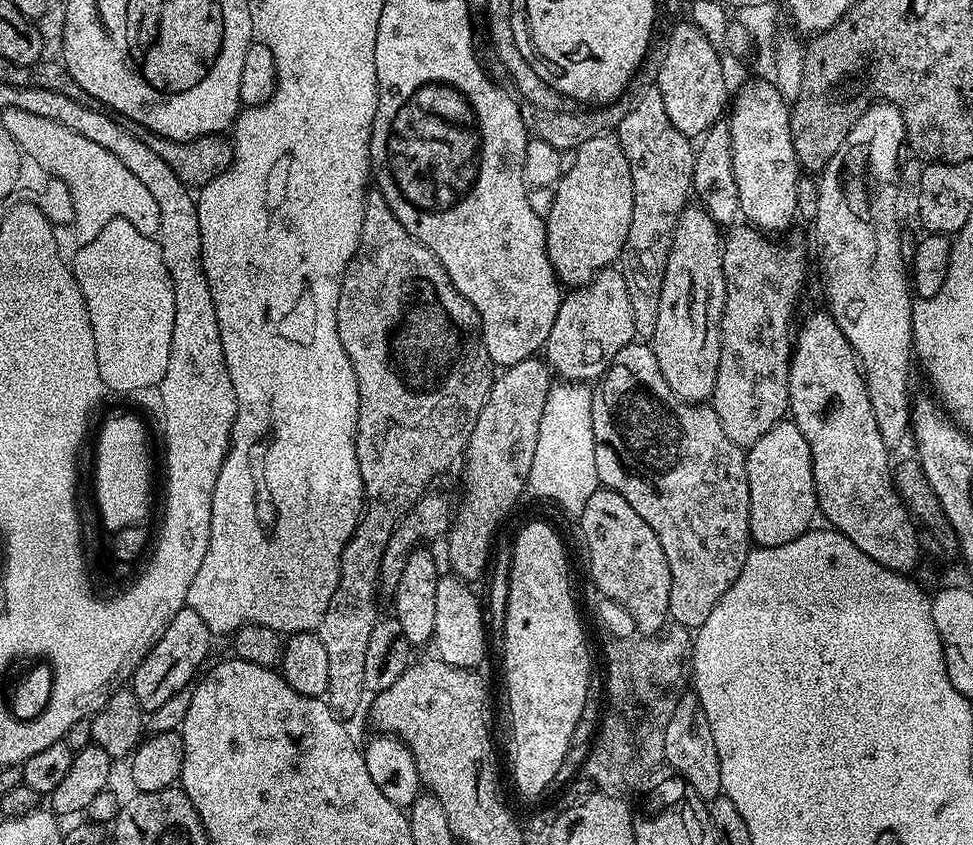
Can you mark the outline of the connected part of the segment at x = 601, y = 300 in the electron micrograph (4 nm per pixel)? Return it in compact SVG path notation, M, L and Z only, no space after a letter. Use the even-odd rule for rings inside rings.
M619 267L604 268L588 284L571 289L558 306L558 318L550 326L550 338L542 356L565 381L596 382L612 365L614 354L633 343L636 336L634 309L630 306L632 289Z

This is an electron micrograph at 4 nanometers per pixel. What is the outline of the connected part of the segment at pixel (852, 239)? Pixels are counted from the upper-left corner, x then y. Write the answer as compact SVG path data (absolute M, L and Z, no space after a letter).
M877 102L869 106L862 114L862 118L858 118L858 122L854 122L854 126L850 130L850 134L846 134L842 146L838 146L838 154L834 154L834 158L830 158L830 162L825 166L823 172L819 173L818 214L814 223L816 240L820 243L820 272L824 275L824 296L828 299L827 311L832 313L834 322L838 322L838 330L842 330L842 334L846 334L846 342L850 342L850 346L856 352L860 371L864 373L866 390L870 394L870 406L874 406L874 422L878 422L878 434L882 434L882 438L890 450L896 450L896 447L904 439L906 441L909 439L912 426L912 405L914 403L914 396L908 393L908 383L912 380L912 364L914 368L914 349L912 346L914 292L910 287L910 272L906 267L906 248L904 252L903 246L900 245L900 224L896 221L896 187L900 184L900 155L903 154L904 148L906 152L907 138L908 131L904 125L902 114L893 104Z

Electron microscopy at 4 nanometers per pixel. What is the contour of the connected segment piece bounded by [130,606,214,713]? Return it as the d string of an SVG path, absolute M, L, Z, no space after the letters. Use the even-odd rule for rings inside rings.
M187 606L178 610L174 618L170 618L166 630L158 637L155 646L142 658L142 662L130 677L132 692L145 713L158 710L162 702L185 691L197 679L198 673L205 667L204 659L212 648L212 640L214 634L206 626L206 622L202 622L202 618L198 618L198 614Z

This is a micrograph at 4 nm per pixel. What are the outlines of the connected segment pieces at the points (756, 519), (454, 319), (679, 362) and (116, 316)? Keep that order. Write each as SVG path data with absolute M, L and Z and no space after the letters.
M785 418L775 424L758 442L750 445L746 452L746 474L750 482L750 540L753 545L769 548L782 546L798 538L813 527L812 519L817 519L816 487L812 473L812 455L810 446L791 419Z
M379 190L369 191L364 198L364 217L362 218L362 234L358 242L358 250L354 258L349 262L346 274L342 278L342 286L338 294L338 310L336 311L336 329L338 338L346 350L346 354L352 363L352 369L358 382L358 394L360 395L360 409L358 410L358 426L356 427L356 457L358 466L362 474L364 483L364 502L365 509L360 513L360 520L356 524L354 534L346 542L346 546L340 555L340 577L338 586L330 598L330 606L326 606L326 614L322 614L322 622L318 629L318 635L322 646L326 646L326 659L330 662L330 682L326 693L326 703L332 708L333 712L341 717L348 718L351 712L356 712L366 700L366 689L364 686L365 677L365 659L366 646L369 645L369 639L372 627L375 626L378 613L376 613L376 596L378 597L378 585L380 583L380 567L382 566L382 554L386 554L386 542L390 542L390 534L398 526L398 522L412 509L420 500L420 497L429 491L428 488L435 482L436 476L440 476L452 463L459 461L463 457L464 449L468 447L468 439L478 422L478 414L482 414L482 406L490 394L490 386L494 379L494 365L488 358L488 352L484 348L484 339L480 337L480 319L458 294L454 282L446 274L446 270L438 262L438 258L422 242L418 242L398 222L396 215L390 210L386 198Z
M685 206L676 220L660 287L658 322L650 338L666 386L690 404L707 401L718 378L720 319L726 302L722 228L705 208Z
M124 218L111 219L91 241L92 246L88 249L81 245L77 247L70 265L75 281L82 293L86 294L90 306L98 347L97 362L100 362L102 377L114 390L125 394L132 394L132 391L150 385L153 387L164 379L169 368L174 326L173 280L166 268L161 248L146 246L146 242L138 236L138 230Z

